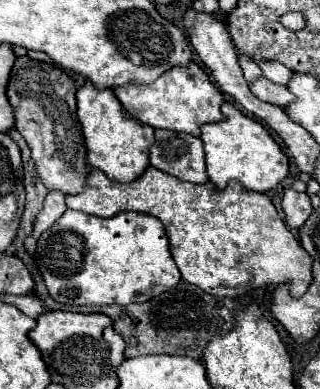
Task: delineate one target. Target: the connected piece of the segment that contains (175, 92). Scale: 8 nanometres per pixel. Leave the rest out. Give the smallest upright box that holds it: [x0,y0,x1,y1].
[115,63,223,137]

